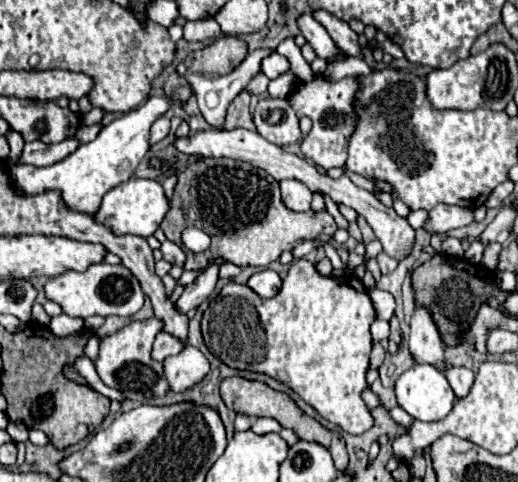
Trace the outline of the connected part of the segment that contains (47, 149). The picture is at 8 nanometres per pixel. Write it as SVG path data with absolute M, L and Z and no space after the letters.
M70 138L70 140L64 140L62 144L44 144L40 140L36 142L26 142L20 158L18 158L18 164L32 164L32 166L50 166L62 158L66 158L70 152L74 152L80 144Z

